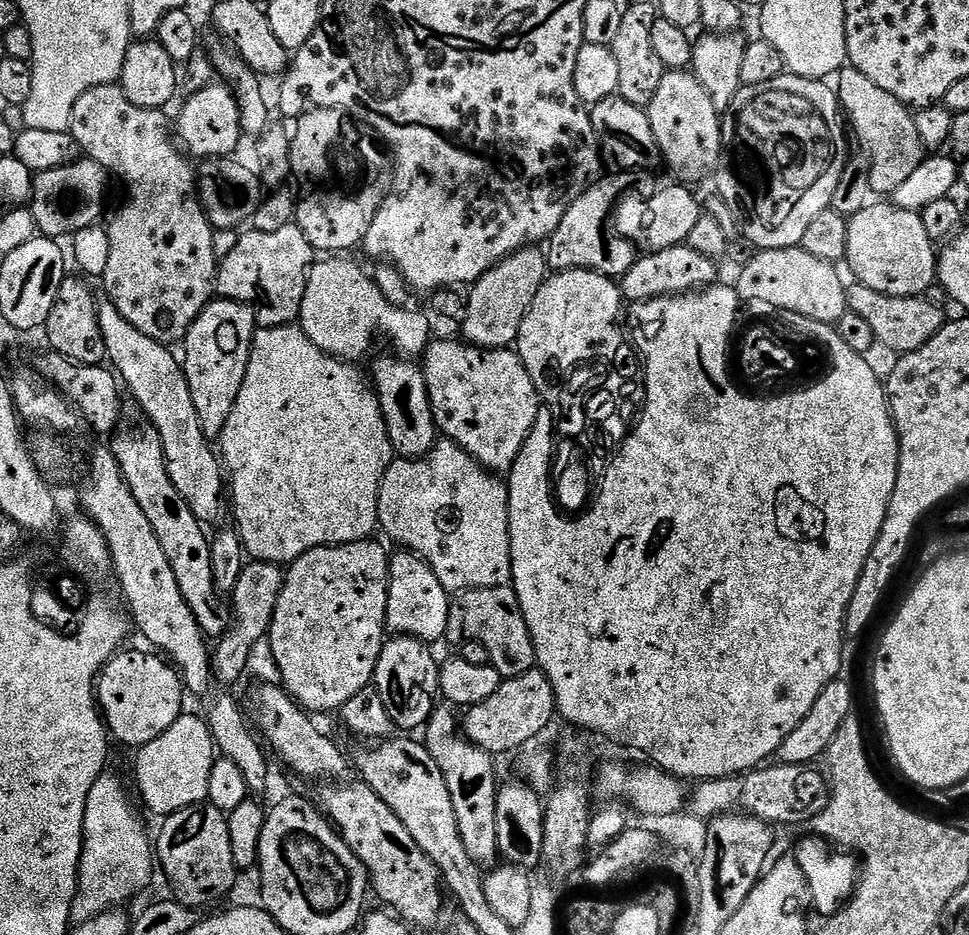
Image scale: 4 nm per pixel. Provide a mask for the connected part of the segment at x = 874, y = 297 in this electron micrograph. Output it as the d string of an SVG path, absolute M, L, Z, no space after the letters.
M855 282L849 283L847 289L848 311L858 314L858 318L862 318L862 322L874 330L879 347L889 348L895 354L913 352L926 346L926 342L930 342L930 338L934 338L934 334L938 334L938 330L942 330L946 323L943 310L924 296L878 294L878 290L870 290L870 286Z

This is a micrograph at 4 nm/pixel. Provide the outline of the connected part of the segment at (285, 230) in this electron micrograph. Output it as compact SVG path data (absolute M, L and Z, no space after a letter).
M295 224L282 226L282 230L273 232L245 231L240 237L238 246L226 254L224 260L219 261L216 270L215 291L223 299L237 300L240 304L250 304L256 310L256 323L261 328L281 328L284 324L292 324L300 315L302 298L306 294L308 272L314 263L314 249L302 234L302 230Z

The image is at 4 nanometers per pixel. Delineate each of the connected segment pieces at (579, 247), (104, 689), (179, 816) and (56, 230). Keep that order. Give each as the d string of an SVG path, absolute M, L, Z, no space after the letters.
M628 174L601 175L600 179L586 189L566 210L566 218L558 222L558 230L546 244L546 259L553 273L570 270L590 270L603 276L622 278L638 259L638 249L631 240L615 231L610 217L618 201L629 191L633 177Z
M121 650L98 677L98 707L111 739L131 750L146 747L158 734L166 734L185 711L186 689L180 673L167 659L148 652Z
M195 804L189 808L178 810L163 821L160 828L160 841L157 839L154 844L154 856L158 861L158 868L164 871L168 884L172 887L171 895L182 906L190 906L197 910L205 910L211 904L219 902L223 896L232 892L236 884L238 869L234 862L234 853L230 850L230 830L228 829L228 817L219 812L213 804Z
M87 158L77 159L71 164L64 164L61 168L55 168L49 172L35 173L30 205L33 222L36 224L35 231L41 237L68 238L73 232L86 230L86 226L100 224L102 220L100 215L103 214L104 203L108 200L108 183L110 183L108 172L102 166L98 166L98 162Z

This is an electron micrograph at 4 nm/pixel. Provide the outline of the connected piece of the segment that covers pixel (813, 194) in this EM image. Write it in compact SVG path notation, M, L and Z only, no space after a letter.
M785 74L774 78L774 82L762 82L762 86L741 86L726 113L722 136L726 141L727 155L729 152L736 159L732 176L740 180L744 208L752 215L743 217L742 236L753 244L753 249L802 245L802 234L806 234L810 222L831 208L838 178L842 178L842 170L850 160L844 128L846 132L839 99L833 85L824 80L807 80Z

